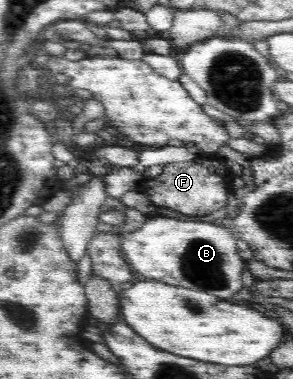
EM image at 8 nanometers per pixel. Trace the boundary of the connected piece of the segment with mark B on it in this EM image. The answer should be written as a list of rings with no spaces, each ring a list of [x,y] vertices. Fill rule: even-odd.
[[[162,215],[147,217],[133,232],[122,236],[123,258],[134,274],[193,290],[204,290],[212,296],[230,300],[244,288],[242,272],[246,262],[238,255],[237,239],[223,225],[203,221],[180,221]]]

